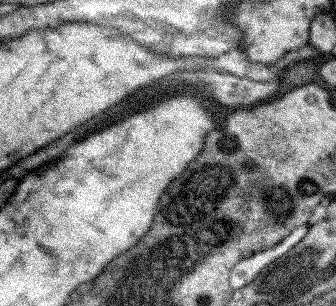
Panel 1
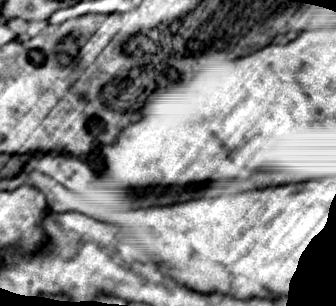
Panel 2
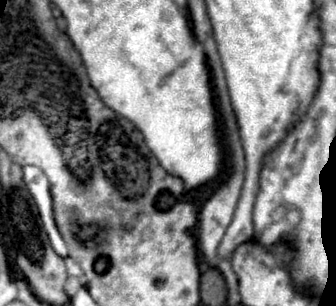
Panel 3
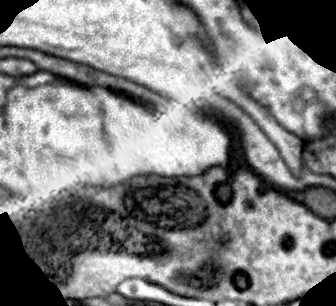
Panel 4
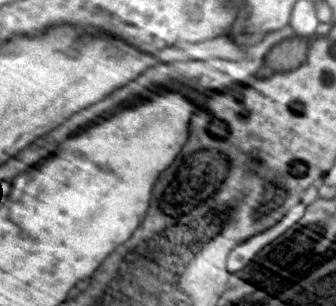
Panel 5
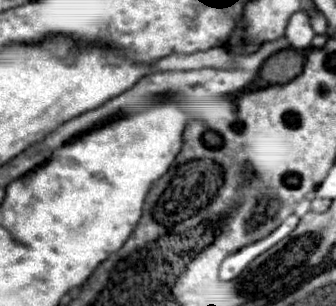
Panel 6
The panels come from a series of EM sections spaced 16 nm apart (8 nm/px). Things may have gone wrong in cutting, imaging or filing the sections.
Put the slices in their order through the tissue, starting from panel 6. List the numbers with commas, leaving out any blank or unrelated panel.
6, 5, 4, 3, 2, 1

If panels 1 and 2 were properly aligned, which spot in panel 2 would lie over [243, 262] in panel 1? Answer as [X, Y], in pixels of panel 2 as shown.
[122, 8]

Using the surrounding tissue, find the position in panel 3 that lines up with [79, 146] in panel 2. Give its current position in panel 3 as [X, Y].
[185, 214]

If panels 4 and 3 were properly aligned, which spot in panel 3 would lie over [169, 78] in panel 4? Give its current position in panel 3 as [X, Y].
[249, 100]

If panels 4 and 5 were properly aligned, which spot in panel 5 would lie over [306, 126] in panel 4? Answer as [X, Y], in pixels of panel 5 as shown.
[216, 23]

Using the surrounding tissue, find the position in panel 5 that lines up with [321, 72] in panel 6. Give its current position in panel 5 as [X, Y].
[325, 59]

